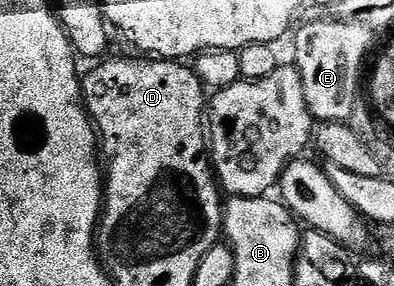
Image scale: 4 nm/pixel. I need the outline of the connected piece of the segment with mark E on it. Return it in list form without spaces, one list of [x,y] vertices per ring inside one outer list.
[[[317,20],[307,23],[295,36],[295,64],[303,79],[301,89],[306,105],[314,119],[319,122],[347,122],[359,104],[359,79],[363,76],[363,60],[366,58],[377,34],[370,25],[343,20]]]

